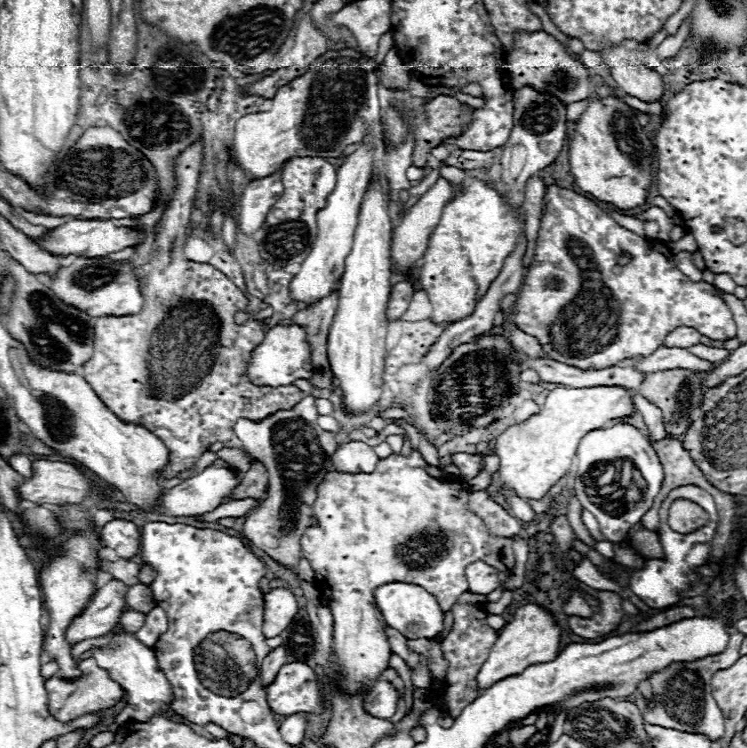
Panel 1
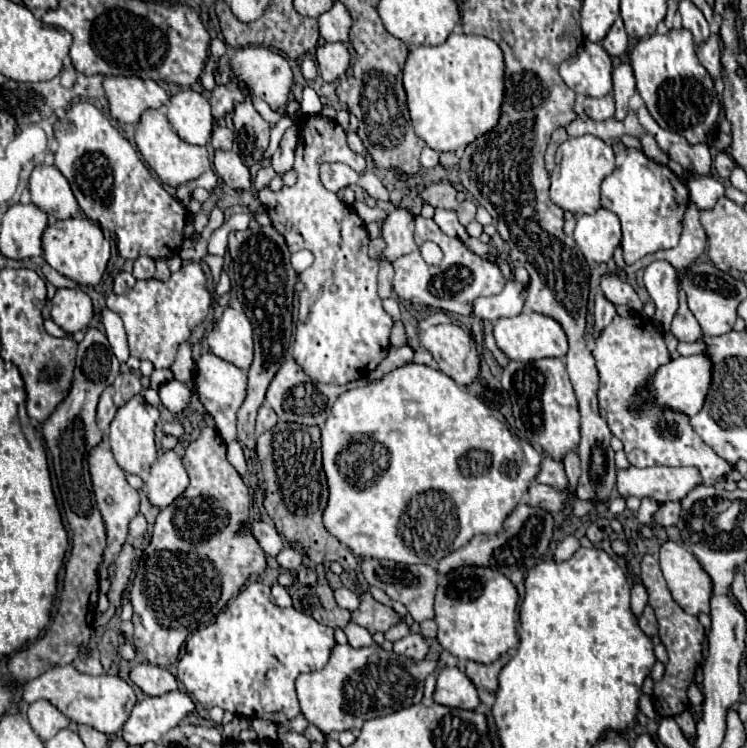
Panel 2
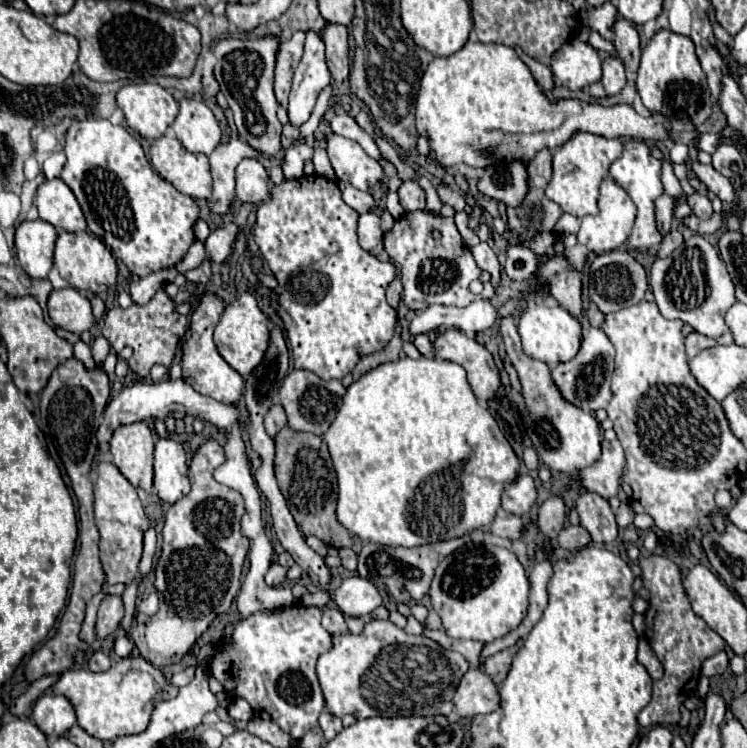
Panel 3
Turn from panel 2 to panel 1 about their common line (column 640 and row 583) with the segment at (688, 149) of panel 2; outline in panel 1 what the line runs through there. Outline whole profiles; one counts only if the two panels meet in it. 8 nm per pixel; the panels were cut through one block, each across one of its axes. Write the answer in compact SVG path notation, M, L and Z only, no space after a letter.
M110 580L106 586L102 586L84 614L76 618L66 630L66 640L76 644L86 638L96 638L110 632L120 622L120 616L126 608L126 594L128 586L120 580Z

